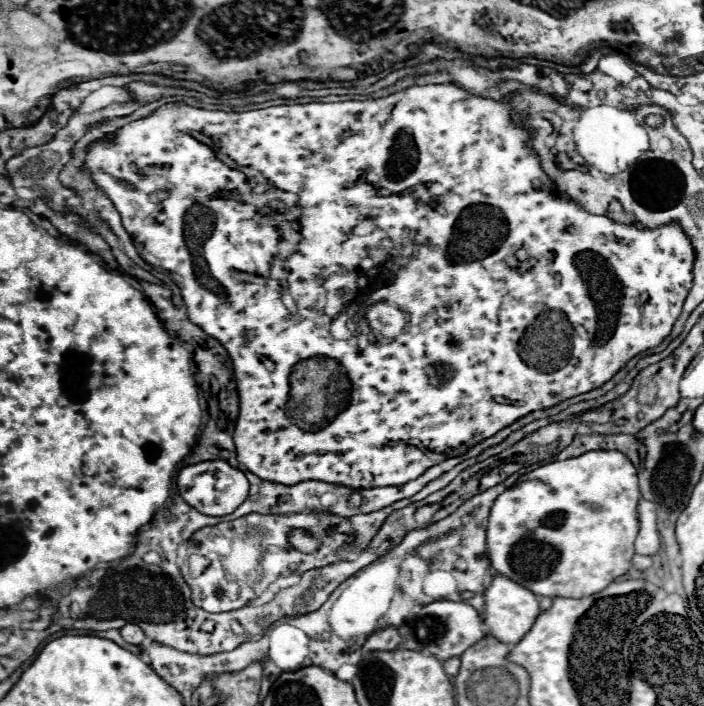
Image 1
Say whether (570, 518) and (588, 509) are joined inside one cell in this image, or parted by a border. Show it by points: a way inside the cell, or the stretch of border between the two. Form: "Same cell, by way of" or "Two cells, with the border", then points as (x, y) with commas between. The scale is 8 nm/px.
Same cell, by way of (584, 524)

